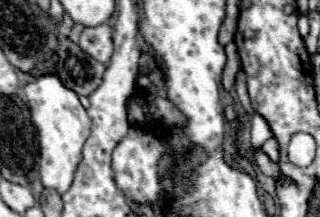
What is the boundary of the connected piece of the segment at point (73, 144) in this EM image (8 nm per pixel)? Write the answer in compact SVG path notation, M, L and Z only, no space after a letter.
M43 75L25 85L25 97L31 111L33 125L39 133L39 175L47 189L55 189L57 193L65 193L75 177L77 165L81 161L81 149L85 139L89 137L91 119L87 111L79 103L79 97L67 89L57 75Z

